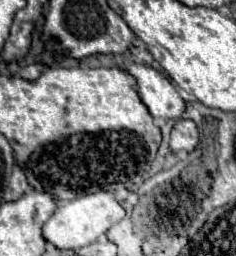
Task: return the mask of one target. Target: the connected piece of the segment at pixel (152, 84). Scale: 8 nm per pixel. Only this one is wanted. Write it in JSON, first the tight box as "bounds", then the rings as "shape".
{"bounds":[124,63,186,119],"shape":[[[130,63],[124,67],[124,71],[136,79],[140,99],[152,117],[178,119],[182,115],[186,103],[180,99],[174,85],[162,71],[142,63]]]}

